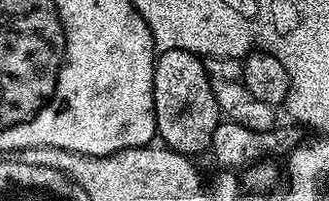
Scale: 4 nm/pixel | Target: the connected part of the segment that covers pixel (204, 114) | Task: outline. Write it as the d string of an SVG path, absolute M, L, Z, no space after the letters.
M164 49L157 54L154 62L154 128L157 136L162 137L161 144L177 153L195 155L206 153L213 143L216 127L223 120L218 109L216 95L212 95L212 83L206 73L206 63L197 53L180 51L179 49Z

